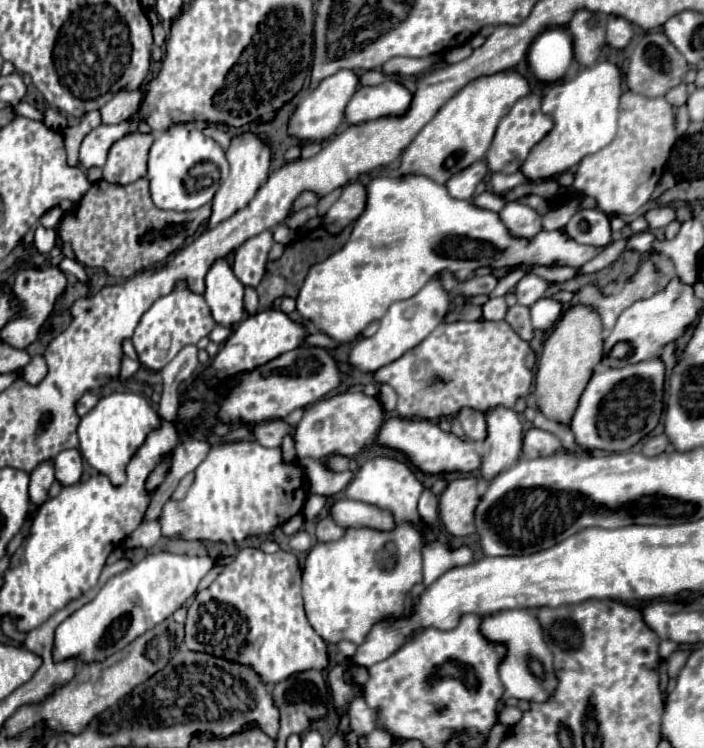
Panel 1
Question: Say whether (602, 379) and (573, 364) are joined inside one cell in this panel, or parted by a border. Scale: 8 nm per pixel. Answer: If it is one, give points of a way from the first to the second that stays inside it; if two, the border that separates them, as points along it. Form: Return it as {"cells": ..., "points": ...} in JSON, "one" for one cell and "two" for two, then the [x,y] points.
{"cells":"two","points":[[568,426],[577,409],[581,394],[593,375],[594,369],[599,367]]}

